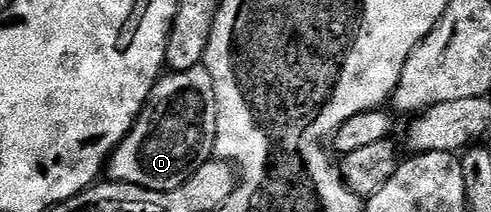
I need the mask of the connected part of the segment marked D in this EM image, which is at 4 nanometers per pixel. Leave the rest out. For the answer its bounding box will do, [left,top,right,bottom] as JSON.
[106,65,219,191]

